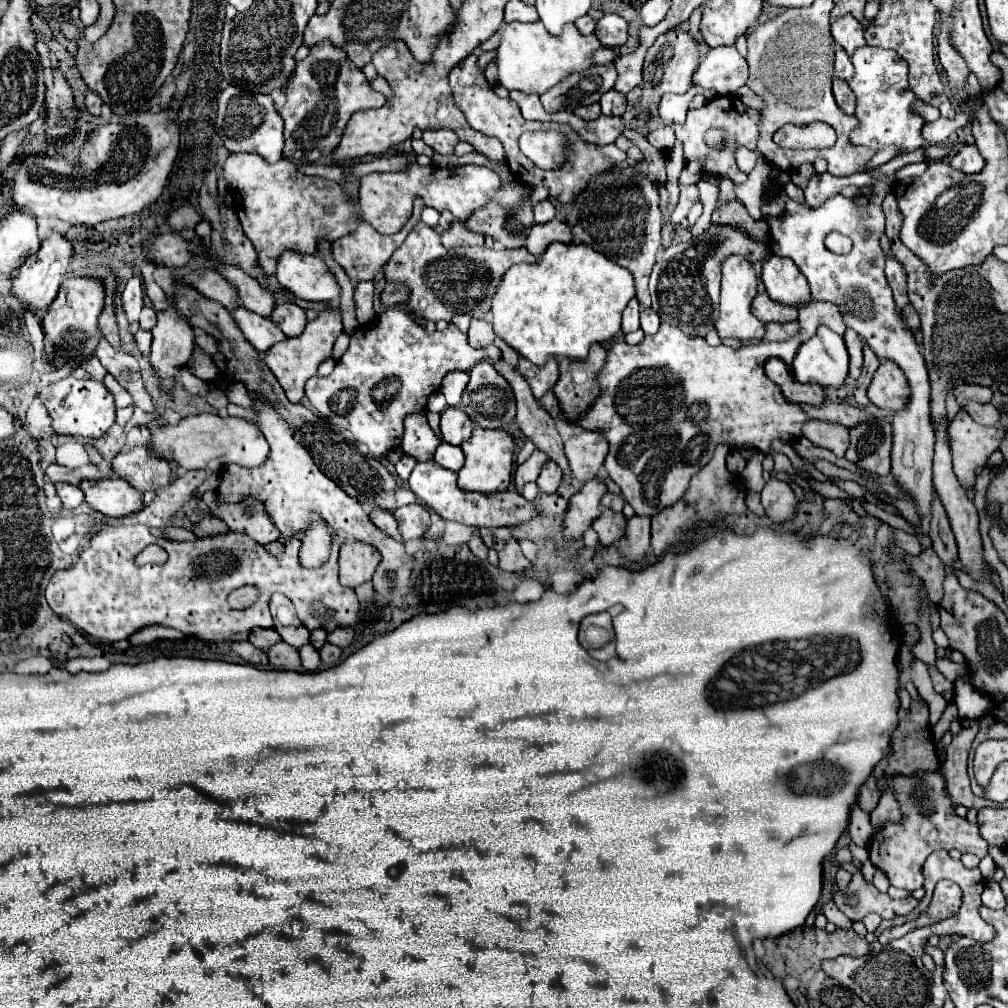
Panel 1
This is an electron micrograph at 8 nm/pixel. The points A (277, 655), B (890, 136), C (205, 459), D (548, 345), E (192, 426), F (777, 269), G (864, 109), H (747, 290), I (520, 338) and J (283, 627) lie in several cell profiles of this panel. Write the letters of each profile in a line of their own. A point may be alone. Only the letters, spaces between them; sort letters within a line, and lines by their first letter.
A
B G
C E
D I
F
H
J

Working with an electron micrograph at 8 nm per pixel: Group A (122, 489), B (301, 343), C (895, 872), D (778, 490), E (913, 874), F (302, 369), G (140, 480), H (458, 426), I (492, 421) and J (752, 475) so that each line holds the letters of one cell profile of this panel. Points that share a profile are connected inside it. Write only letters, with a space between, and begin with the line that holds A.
A
B F
C E
D
G
H
I
J

